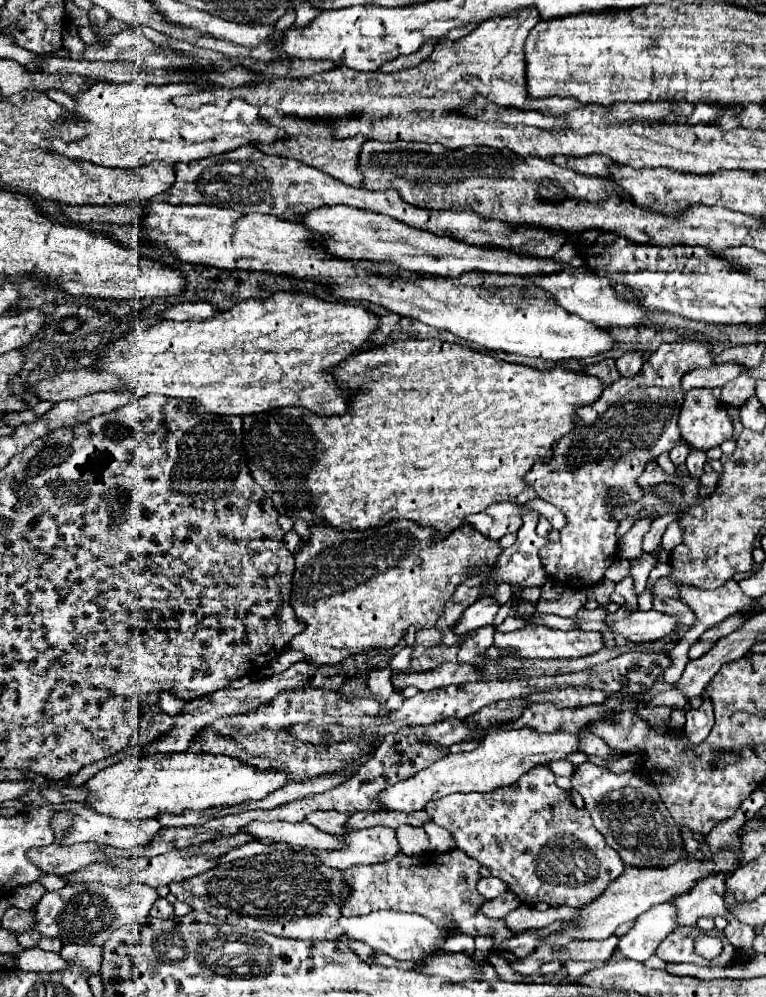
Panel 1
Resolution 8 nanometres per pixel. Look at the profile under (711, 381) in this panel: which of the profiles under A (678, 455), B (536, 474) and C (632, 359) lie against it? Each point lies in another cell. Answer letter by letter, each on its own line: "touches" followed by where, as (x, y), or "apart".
A: apart
B: touches (690, 371)
C: apart

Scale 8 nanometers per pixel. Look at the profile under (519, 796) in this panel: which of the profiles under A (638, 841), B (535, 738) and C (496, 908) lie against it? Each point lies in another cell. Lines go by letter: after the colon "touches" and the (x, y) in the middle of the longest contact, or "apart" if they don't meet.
A: touches (603, 837)
B: touches (486, 791)
C: touches (516, 895)

